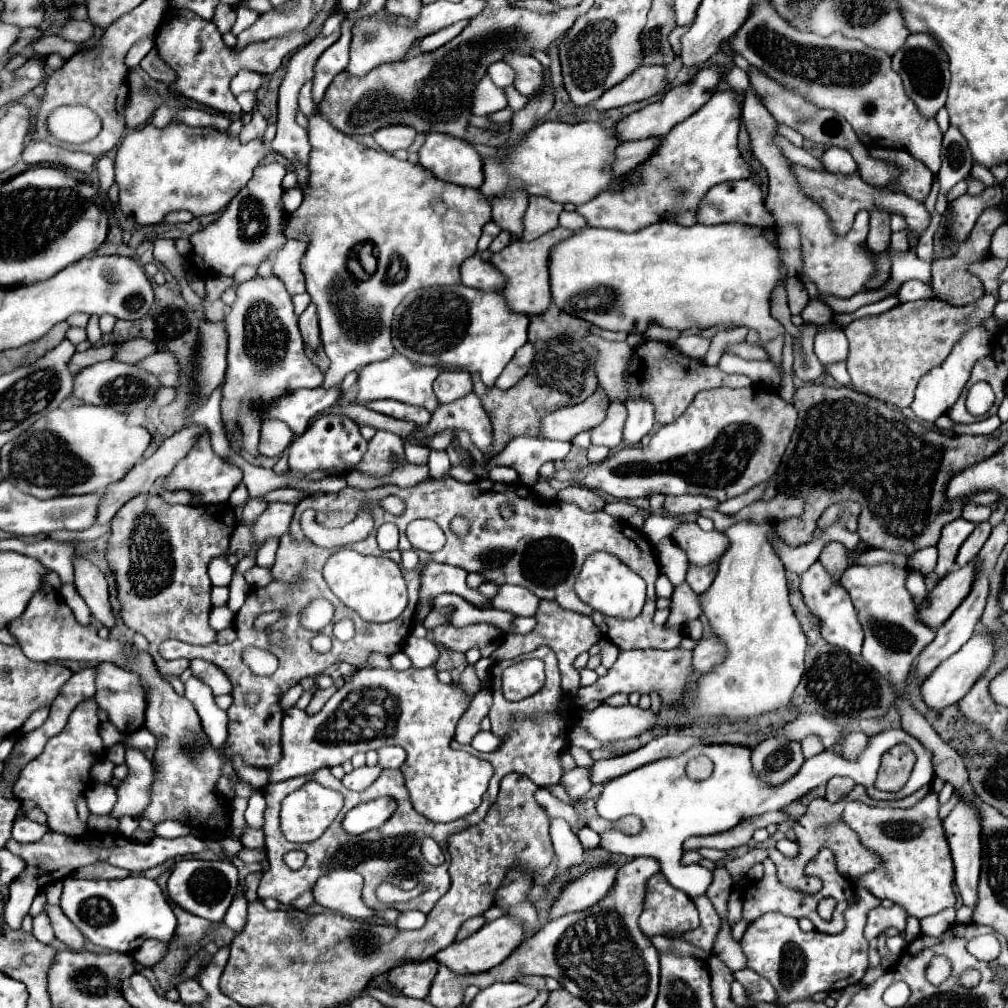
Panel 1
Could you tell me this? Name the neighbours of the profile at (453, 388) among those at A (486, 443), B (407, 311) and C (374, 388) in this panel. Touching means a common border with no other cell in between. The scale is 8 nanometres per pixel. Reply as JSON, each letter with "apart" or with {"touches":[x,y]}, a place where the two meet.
{"A":{"touches":[457,399]},"B":{"touches":[458,370]},"C":{"touches":[433,389]}}

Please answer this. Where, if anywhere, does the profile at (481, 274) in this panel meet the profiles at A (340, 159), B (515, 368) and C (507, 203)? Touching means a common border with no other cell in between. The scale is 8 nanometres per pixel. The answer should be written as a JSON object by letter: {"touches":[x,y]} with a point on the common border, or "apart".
{"A":{"touches":[460,266]},"B":"apart","C":"apart"}

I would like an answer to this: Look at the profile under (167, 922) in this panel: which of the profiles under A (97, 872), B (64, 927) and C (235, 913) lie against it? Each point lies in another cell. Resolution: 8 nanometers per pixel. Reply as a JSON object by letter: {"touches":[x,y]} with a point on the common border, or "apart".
{"A":{"touches":[100,879]},"B":{"touches":[72,922]},"C":"apart"}

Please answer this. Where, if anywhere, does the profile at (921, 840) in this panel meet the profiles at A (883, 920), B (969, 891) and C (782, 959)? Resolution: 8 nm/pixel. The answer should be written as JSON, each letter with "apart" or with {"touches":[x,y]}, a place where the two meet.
{"A":{"touches":[901,908]},"B":{"touches":[949,856]},"C":{"touches":[869,891]}}

